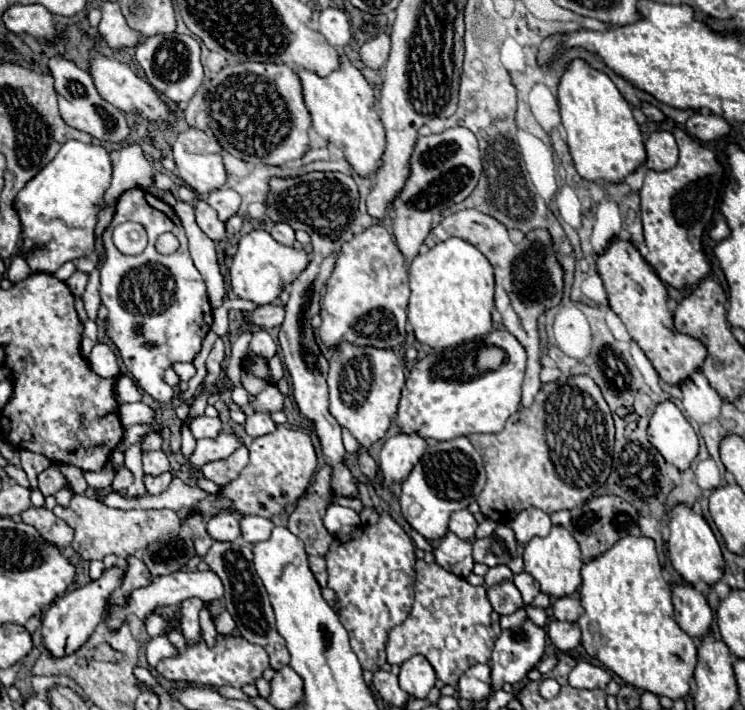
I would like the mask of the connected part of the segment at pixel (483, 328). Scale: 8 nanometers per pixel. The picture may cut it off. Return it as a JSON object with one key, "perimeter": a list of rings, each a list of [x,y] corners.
{"perimeter":[[[449,238],[433,246],[427,254],[415,256],[409,272],[411,296],[407,316],[421,344],[445,350],[491,332],[491,310],[495,306],[493,268],[475,246],[459,238]]]}

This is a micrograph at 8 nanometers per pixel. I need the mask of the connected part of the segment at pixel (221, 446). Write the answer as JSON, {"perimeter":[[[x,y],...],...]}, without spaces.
{"perimeter":[[[221,432],[217,438],[205,438],[205,440],[197,440],[195,452],[189,456],[189,464],[193,468],[201,468],[207,462],[215,462],[215,460],[223,460],[227,456],[231,456],[235,452],[235,448],[239,448],[241,440],[235,434],[225,434]]]}

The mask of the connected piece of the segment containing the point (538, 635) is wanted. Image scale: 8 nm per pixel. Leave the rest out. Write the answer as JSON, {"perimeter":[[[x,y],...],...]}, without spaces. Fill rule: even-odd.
{"perimeter":[[[527,620],[523,626],[503,630],[495,642],[491,656],[493,688],[499,690],[503,682],[517,684],[529,670],[533,670],[545,652],[545,630]]]}

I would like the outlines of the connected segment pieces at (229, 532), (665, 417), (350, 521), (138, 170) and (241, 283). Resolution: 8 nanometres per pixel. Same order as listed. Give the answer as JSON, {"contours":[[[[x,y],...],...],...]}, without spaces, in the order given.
{"contours":[[[[219,512],[207,520],[207,532],[213,540],[235,542],[239,538],[239,518],[229,512]]],[[[669,400],[661,402],[651,416],[649,440],[669,464],[679,468],[679,472],[687,470],[699,454],[699,438],[695,430]]],[[[331,504],[327,508],[323,524],[331,536],[341,536],[341,534],[353,532],[361,524],[361,520],[359,520],[359,514],[355,510],[343,508],[339,504]]],[[[127,144],[121,154],[119,154],[119,162],[113,166],[113,180],[111,186],[105,192],[103,198],[103,208],[97,216],[97,226],[95,226],[95,238],[99,238],[99,234],[109,226],[111,218],[113,218],[113,206],[115,200],[129,190],[131,186],[141,186],[154,196],[162,198],[165,191],[158,189],[153,182],[153,166],[145,160],[143,150],[137,144]]],[[[251,230],[237,242],[237,254],[233,256],[229,268],[231,288],[239,298],[253,300],[257,304],[271,304],[281,294],[283,286],[299,276],[299,272],[307,266],[307,260],[309,258],[305,250],[283,246],[265,230]]]]}

